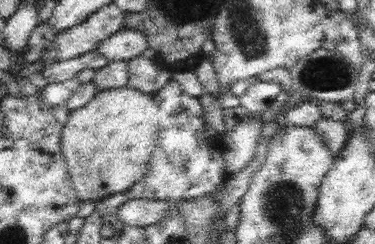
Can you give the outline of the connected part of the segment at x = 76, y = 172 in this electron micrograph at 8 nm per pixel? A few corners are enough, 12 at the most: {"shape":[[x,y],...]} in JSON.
{"shape":[[101,90],[67,116],[81,203],[127,191],[162,139],[153,94]]}

